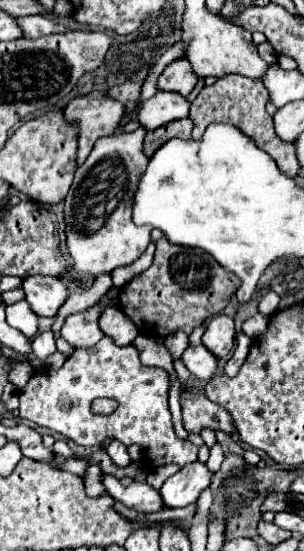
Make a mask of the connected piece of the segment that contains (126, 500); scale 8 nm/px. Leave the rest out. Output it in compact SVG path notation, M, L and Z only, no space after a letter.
M102 474L102 486L116 502L122 502L130 510L136 510L142 514L162 510L162 498L158 490L154 490L146 482L132 482L130 486L122 486L116 476Z

